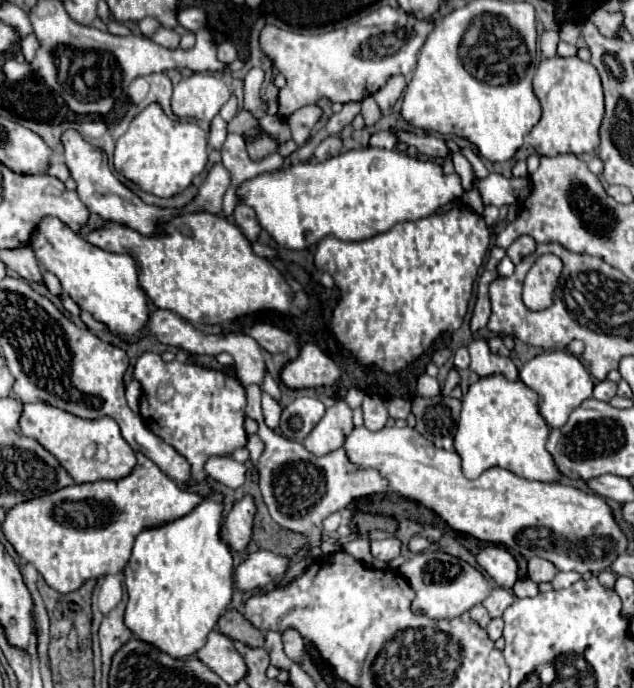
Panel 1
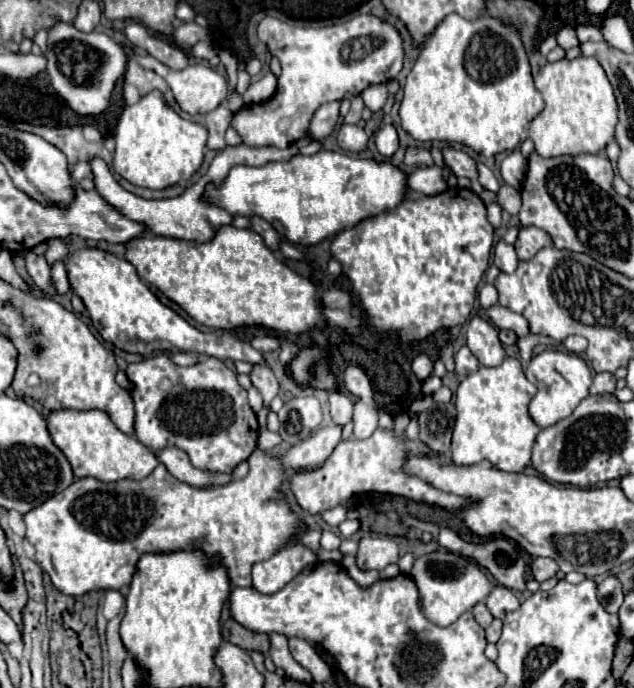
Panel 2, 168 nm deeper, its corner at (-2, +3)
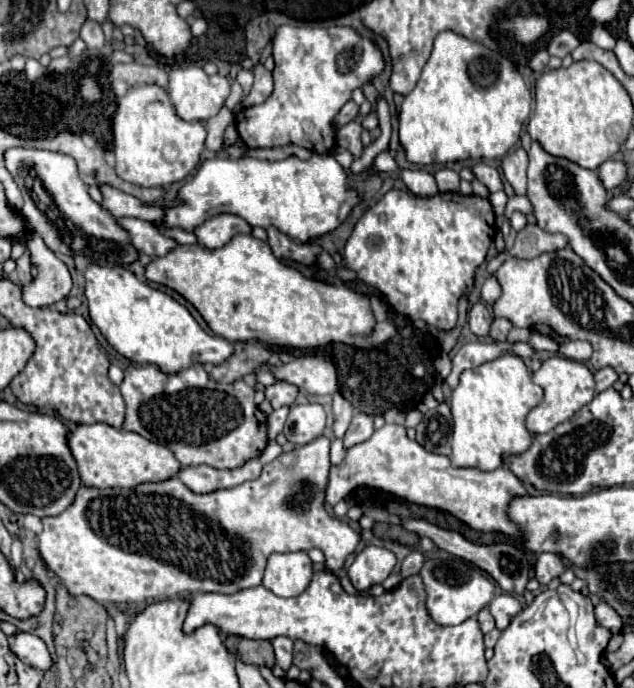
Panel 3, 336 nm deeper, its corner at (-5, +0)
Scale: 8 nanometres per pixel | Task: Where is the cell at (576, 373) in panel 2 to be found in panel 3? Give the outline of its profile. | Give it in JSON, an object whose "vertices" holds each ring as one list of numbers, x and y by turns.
{"vertices":[[559,355,543,361,541,369,533,373,533,383,537,383,545,391,545,397,543,397,541,405,537,405,527,415,527,429,529,429,529,433,535,433,535,435,537,433,547,433,547,431,555,429,559,423,567,421,583,405,587,405,595,395,593,373,583,363,567,359,567,357,559,357]]}

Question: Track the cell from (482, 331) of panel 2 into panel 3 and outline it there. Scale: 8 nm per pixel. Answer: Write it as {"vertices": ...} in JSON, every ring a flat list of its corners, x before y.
{"vertices":[[475,303,469,311,469,327,471,331,477,335,477,337,487,337,489,335,489,327,491,327,491,321,493,321,493,315,491,311,487,309,485,303]]}

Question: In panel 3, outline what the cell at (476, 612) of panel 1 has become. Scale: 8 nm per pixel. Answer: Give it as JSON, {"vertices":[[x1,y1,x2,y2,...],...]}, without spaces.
{"vertices":[[487,607,483,611,479,611,477,619,479,619,479,627,481,627,483,633,489,633,491,629,495,629,495,621,493,621,493,617,491,617,491,613,489,613]]}

